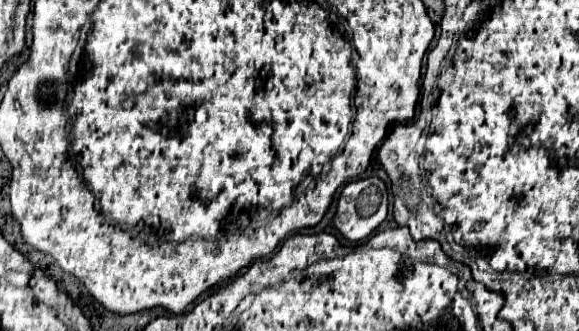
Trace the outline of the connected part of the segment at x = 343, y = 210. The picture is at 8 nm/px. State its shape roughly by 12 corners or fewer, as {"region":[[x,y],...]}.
{"region":[[372,176],[344,186],[334,228],[368,238],[388,214],[386,184]]}

